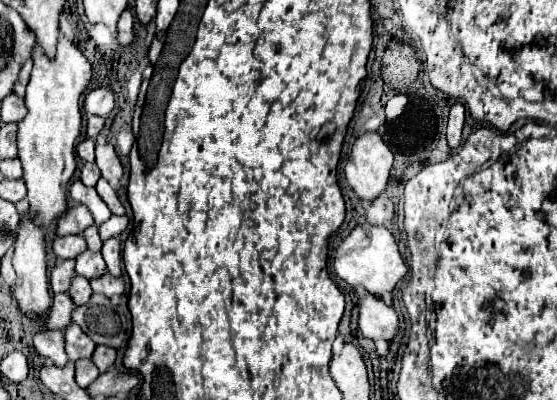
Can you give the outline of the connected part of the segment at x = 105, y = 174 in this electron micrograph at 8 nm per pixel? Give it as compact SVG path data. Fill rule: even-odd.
M96 144L96 166L100 168L102 178L106 178L112 186L118 186L124 168L112 144Z

